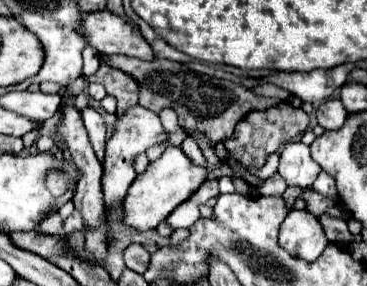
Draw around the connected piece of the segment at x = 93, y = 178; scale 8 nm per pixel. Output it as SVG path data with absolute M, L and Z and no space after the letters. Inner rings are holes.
M63 95L63 105L61 105L61 119L57 123L57 133L65 139L73 161L77 165L77 169L81 171L79 183L77 183L77 191L75 191L75 207L83 213L83 223L87 227L85 231L85 239L87 239L87 249L95 255L95 259L103 261L107 257L107 245L105 245L105 227L101 223L101 215L103 215L103 191L101 191L101 163L91 147L91 141L87 139L87 129L83 127L83 119L81 113L75 107L75 97L73 95Z

